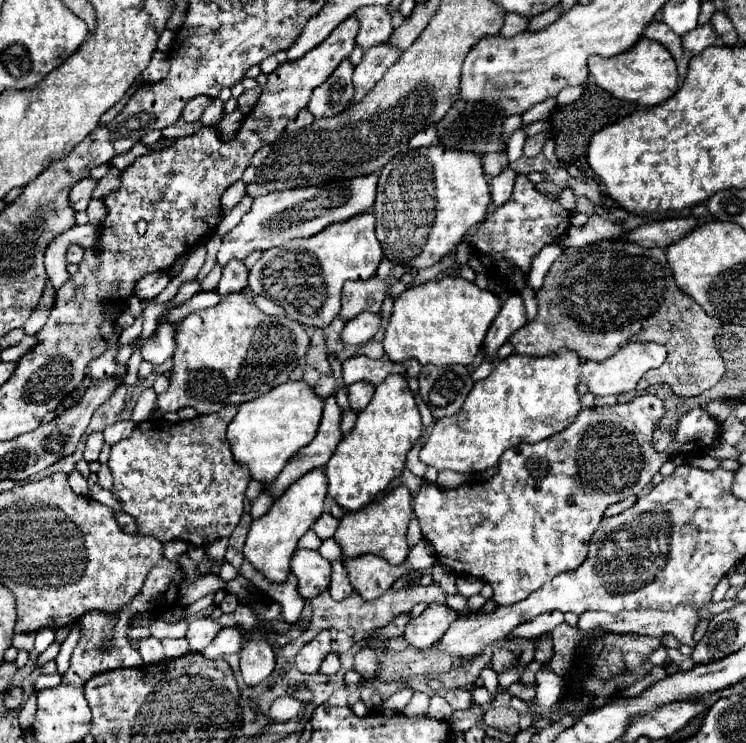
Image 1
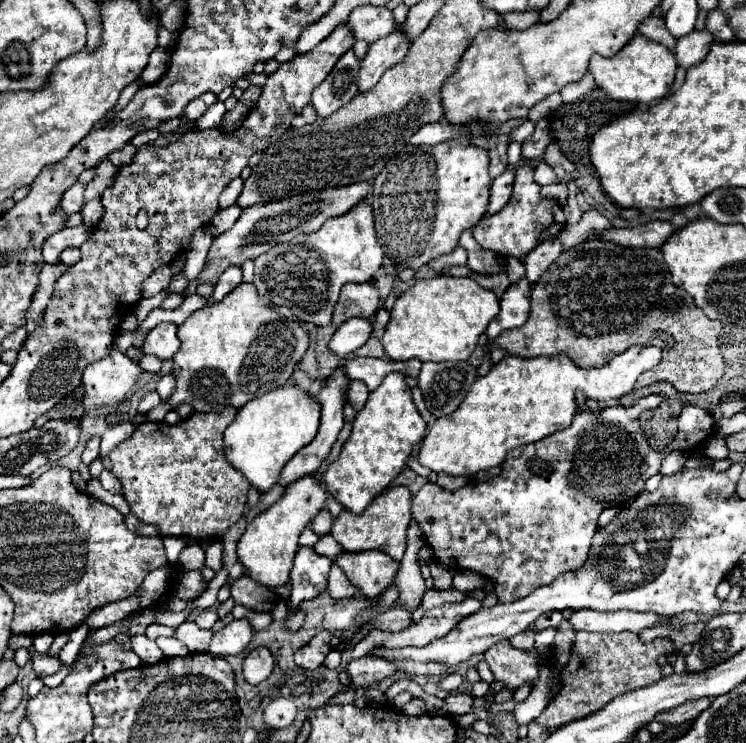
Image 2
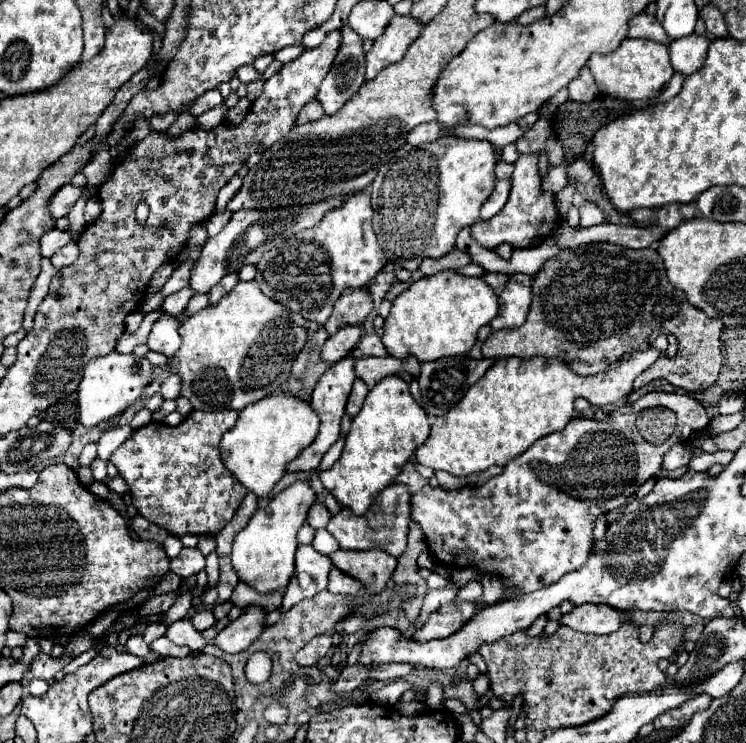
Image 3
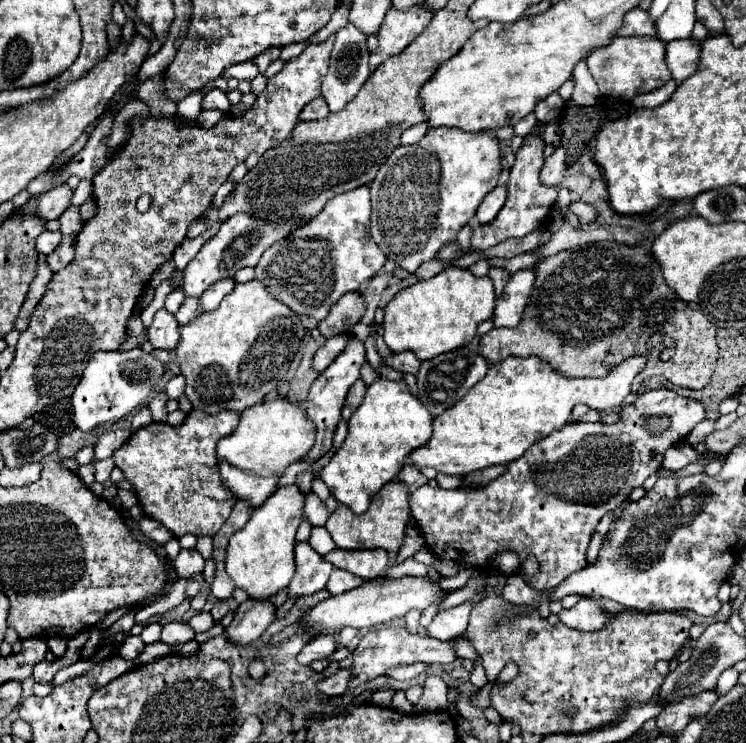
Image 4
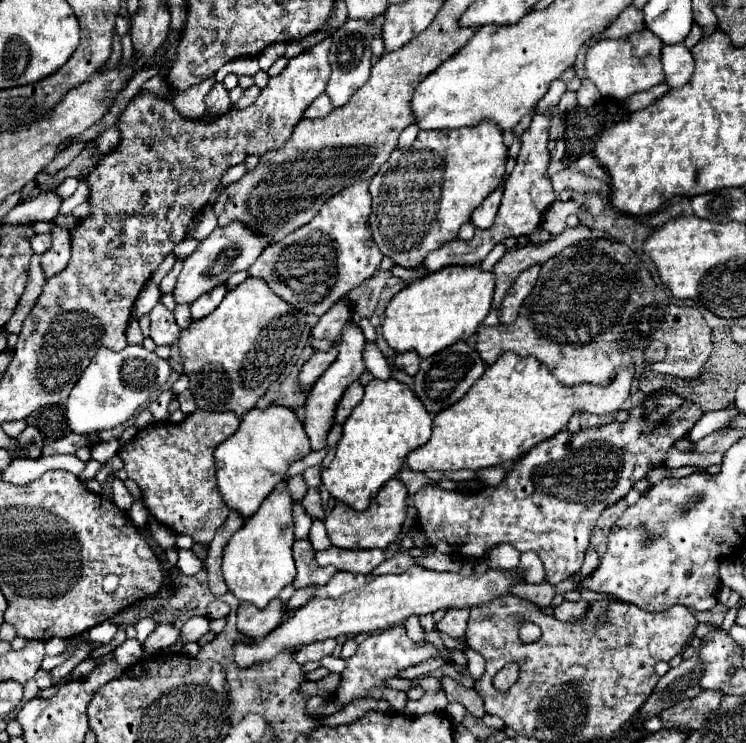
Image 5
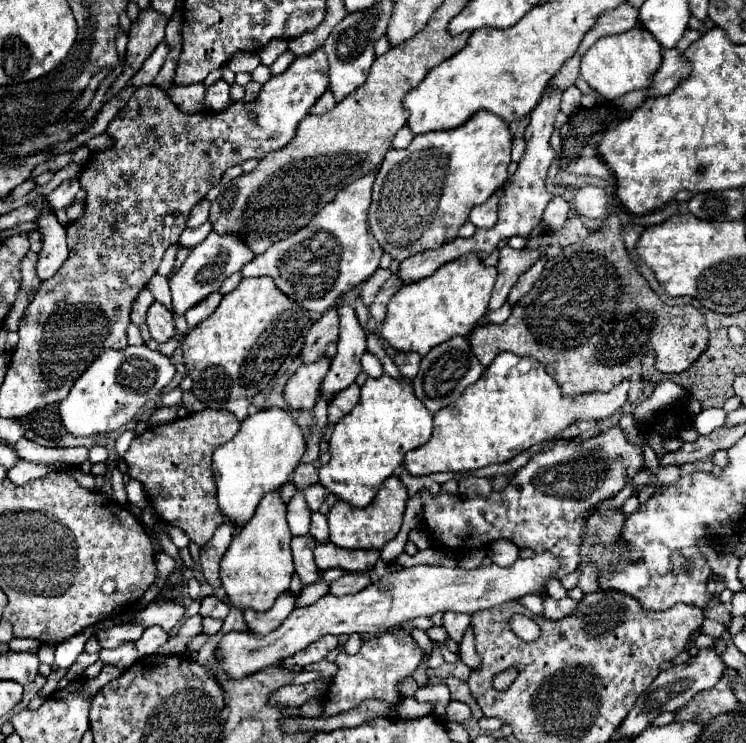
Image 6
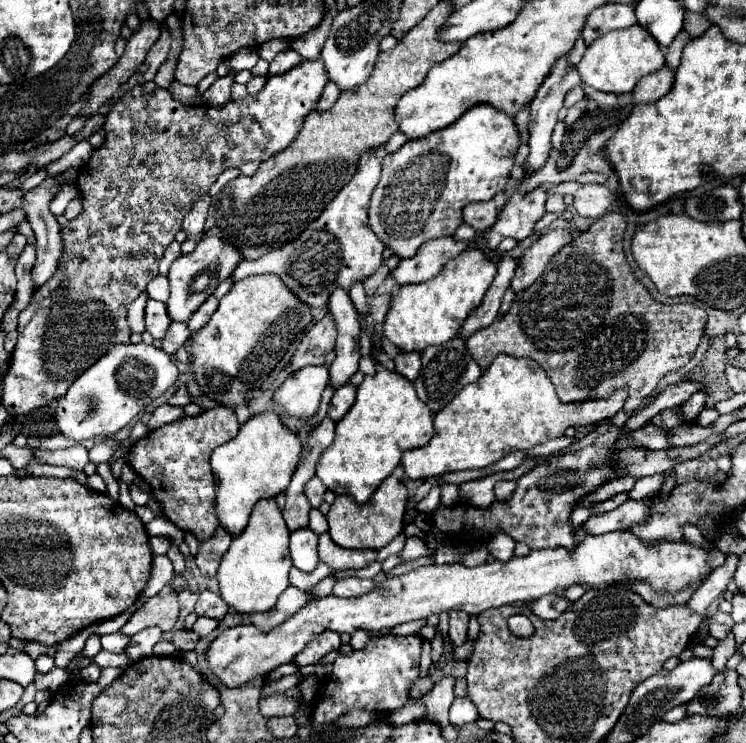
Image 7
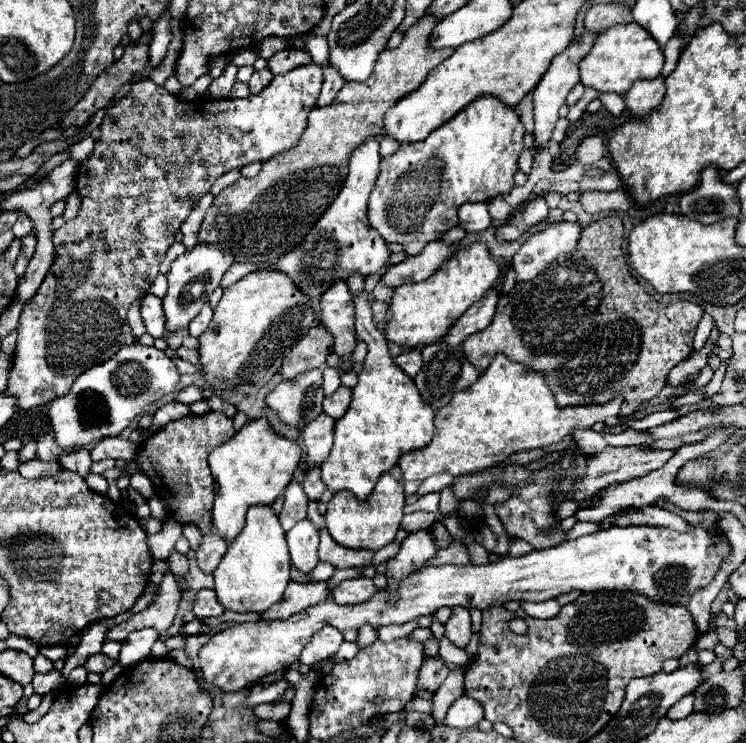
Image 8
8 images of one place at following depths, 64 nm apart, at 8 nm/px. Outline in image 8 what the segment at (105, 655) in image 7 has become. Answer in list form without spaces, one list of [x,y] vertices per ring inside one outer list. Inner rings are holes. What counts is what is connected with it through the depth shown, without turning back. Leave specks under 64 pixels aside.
[[[94,654],[94,656],[90,656],[90,658],[84,662],[84,668],[86,668],[86,672],[102,674],[102,672],[106,672],[108,668],[112,668],[114,664],[116,664],[116,662],[110,660],[110,658],[106,658],[104,654]]]

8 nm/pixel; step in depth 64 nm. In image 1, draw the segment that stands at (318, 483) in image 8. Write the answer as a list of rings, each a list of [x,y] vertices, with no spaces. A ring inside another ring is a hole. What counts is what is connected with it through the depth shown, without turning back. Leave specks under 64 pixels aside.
[[[324,512],[324,514],[314,522],[312,530],[318,534],[318,538],[328,540],[328,538],[334,536],[334,532],[336,532],[336,524],[338,524],[338,520],[336,520],[332,514]]]

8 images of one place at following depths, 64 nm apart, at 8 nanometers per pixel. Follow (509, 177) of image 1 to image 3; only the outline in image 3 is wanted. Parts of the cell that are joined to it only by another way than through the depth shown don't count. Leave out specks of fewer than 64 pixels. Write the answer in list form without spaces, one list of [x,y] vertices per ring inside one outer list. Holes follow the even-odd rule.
[[[510,178],[498,180],[494,186],[494,192],[488,196],[488,200],[480,208],[480,220],[490,220],[492,216],[496,216],[508,200],[508,192],[510,192]]]

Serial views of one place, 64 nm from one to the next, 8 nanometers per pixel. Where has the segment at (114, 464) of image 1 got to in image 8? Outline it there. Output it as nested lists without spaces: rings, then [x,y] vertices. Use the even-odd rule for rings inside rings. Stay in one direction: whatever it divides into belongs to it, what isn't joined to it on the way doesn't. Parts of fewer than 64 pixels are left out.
[[[208,412],[204,416],[186,416],[160,428],[140,448],[138,466],[152,480],[156,494],[166,502],[168,512],[176,512],[176,520],[194,522],[202,534],[210,532],[210,510],[214,500],[214,480],[208,468],[208,456],[236,434],[232,420],[222,412]]]

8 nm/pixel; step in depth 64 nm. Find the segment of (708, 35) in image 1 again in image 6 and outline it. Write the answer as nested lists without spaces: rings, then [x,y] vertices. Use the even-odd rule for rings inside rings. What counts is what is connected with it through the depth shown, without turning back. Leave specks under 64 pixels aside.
[[[676,48],[666,50],[662,66],[656,74],[652,74],[652,80],[646,88],[648,98],[666,96],[676,88],[680,80],[684,80],[684,76],[688,76],[688,64],[684,64],[684,54],[680,54]]]

